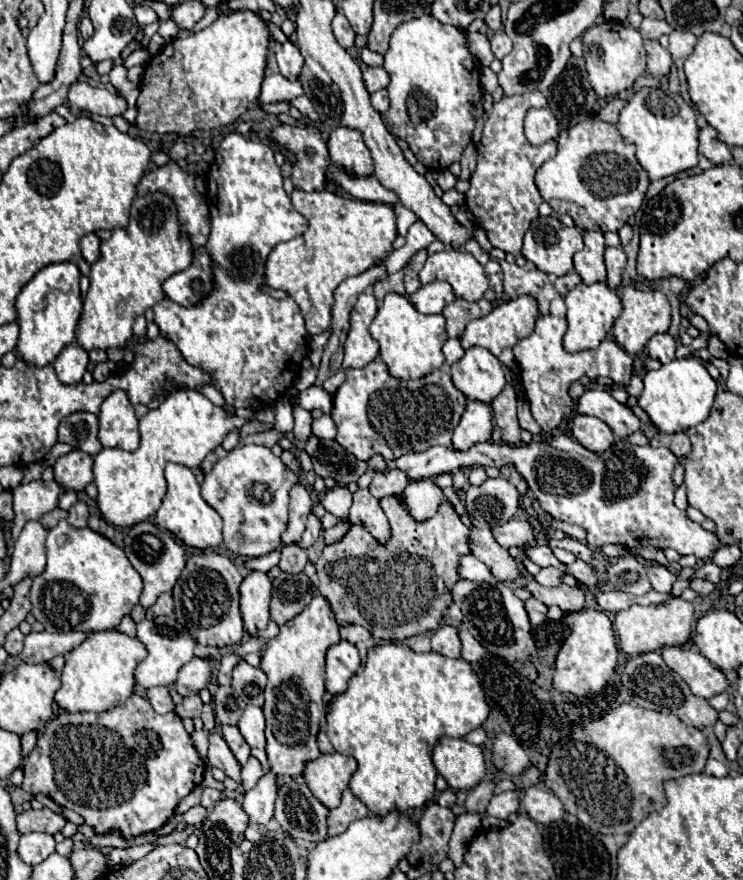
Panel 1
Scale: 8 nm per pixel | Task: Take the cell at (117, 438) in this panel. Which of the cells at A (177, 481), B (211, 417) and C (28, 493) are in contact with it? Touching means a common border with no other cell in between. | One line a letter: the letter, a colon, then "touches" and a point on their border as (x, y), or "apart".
A: apart
B: touches (127, 449)
C: apart

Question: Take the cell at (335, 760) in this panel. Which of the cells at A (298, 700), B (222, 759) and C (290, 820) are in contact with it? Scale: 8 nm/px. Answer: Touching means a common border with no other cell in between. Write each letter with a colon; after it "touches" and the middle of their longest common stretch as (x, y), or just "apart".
A: touches (306, 762)
B: apart
C: touches (315, 796)

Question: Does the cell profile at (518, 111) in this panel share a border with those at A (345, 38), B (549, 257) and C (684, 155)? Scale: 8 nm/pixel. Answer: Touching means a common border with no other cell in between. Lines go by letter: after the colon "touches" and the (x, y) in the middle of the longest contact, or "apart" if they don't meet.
A: apart
B: touches (524, 234)
C: apart

